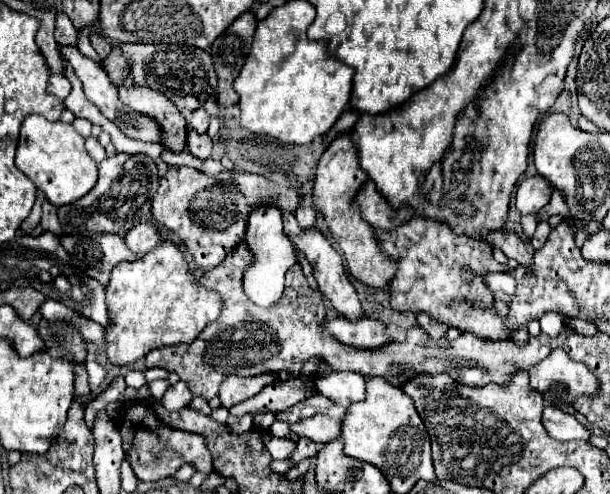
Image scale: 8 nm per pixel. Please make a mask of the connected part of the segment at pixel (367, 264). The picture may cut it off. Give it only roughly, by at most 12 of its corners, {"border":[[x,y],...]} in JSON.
{"border":[[338,135],[314,177],[314,207],[348,273],[372,289],[394,277],[374,229],[350,207],[368,177]]}

